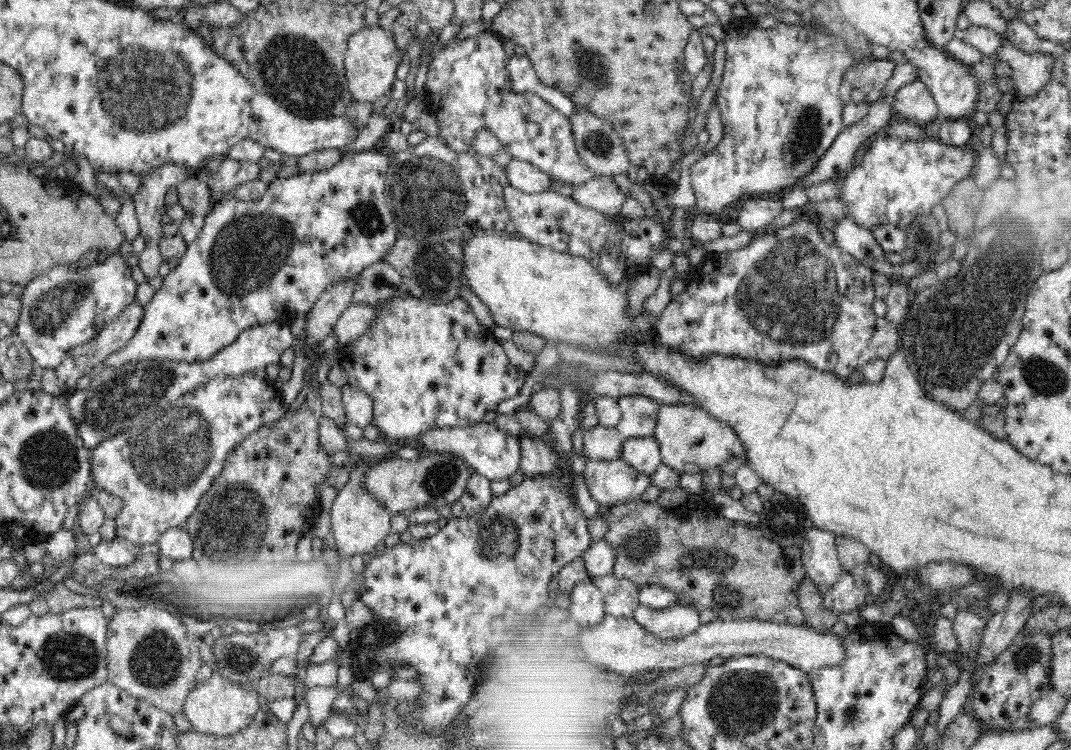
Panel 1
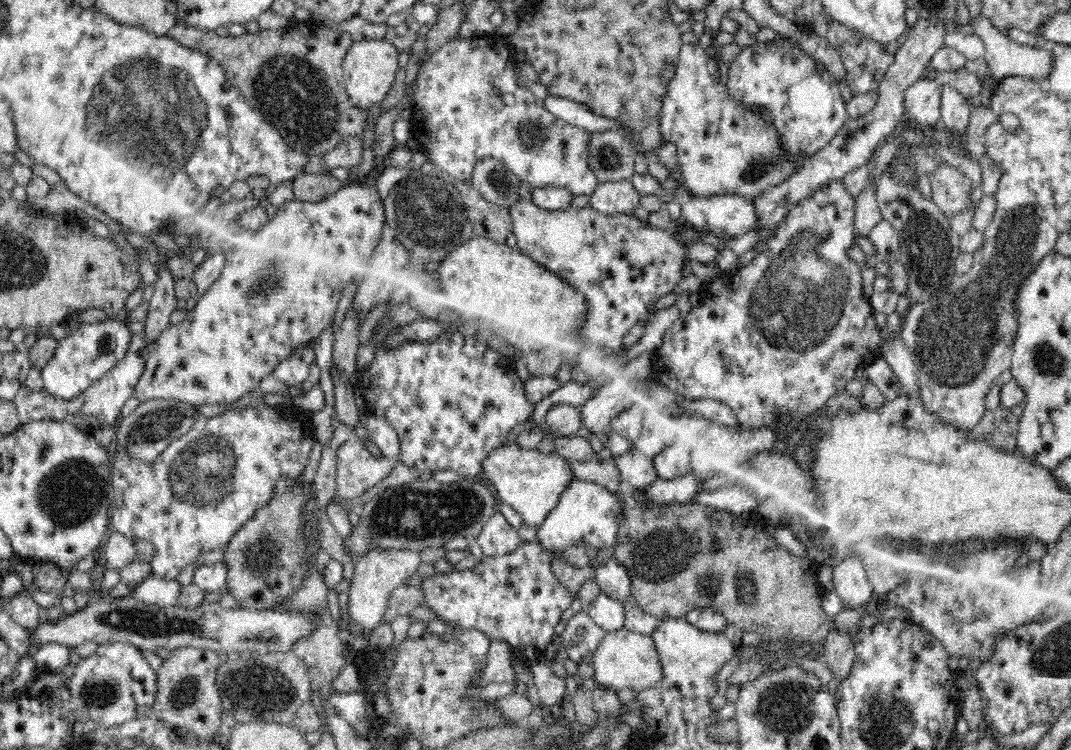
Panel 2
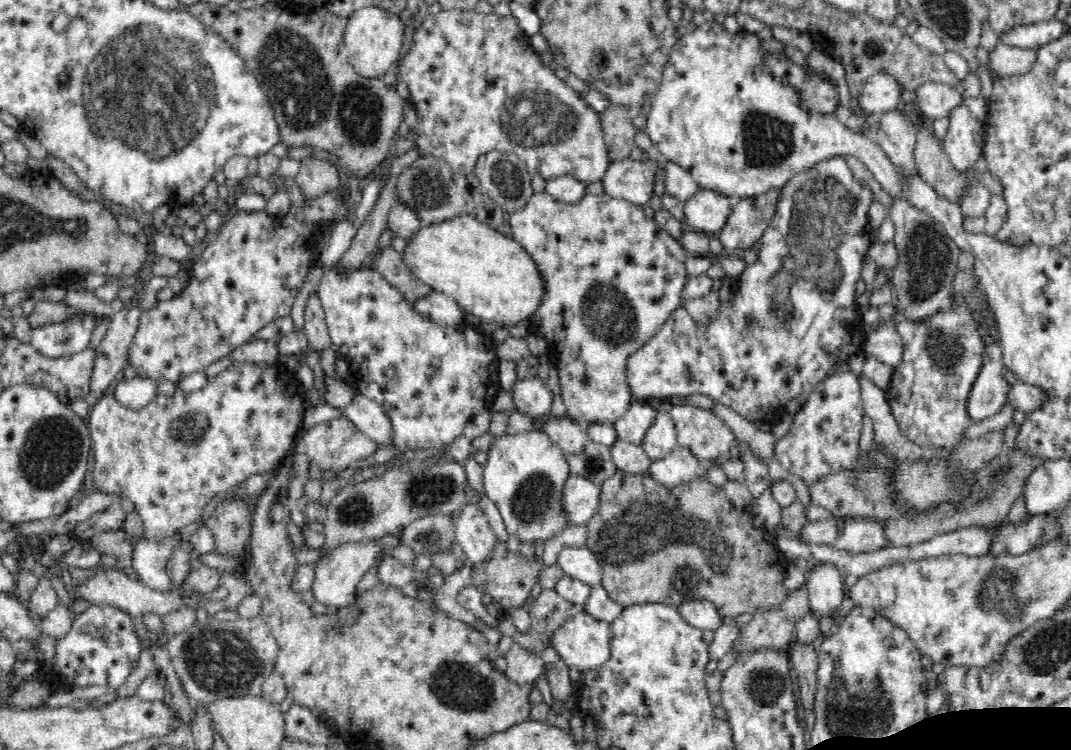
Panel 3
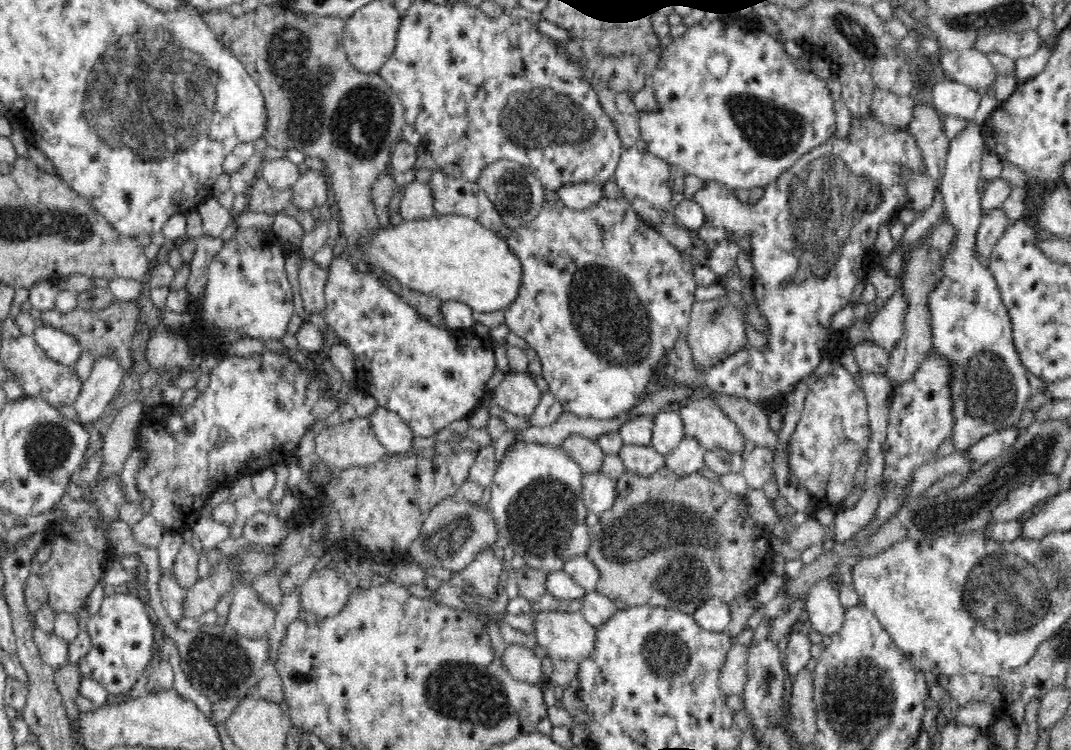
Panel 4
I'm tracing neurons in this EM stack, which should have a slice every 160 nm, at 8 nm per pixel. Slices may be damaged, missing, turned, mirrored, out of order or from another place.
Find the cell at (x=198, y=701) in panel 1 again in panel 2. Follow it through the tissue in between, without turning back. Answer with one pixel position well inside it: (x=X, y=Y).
(x=261, y=749)

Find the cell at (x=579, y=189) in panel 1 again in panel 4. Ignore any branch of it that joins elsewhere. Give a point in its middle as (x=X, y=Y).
(x=641, y=174)

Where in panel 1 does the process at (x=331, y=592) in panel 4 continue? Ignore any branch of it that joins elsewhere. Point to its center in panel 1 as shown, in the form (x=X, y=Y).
(x=360, y=523)

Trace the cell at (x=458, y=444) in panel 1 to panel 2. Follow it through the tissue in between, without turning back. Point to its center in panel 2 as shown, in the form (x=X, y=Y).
(x=532, y=482)

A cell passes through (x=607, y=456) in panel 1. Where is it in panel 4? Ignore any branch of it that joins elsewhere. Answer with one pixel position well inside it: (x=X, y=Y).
(x=639, y=460)

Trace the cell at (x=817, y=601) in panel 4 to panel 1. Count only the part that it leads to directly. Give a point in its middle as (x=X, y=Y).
(x=820, y=557)

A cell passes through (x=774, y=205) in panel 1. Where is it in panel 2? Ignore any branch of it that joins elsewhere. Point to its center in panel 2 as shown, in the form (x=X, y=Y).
(x=726, y=216)

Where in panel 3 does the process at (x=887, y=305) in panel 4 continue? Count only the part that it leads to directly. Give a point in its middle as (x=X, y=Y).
(x=886, y=344)

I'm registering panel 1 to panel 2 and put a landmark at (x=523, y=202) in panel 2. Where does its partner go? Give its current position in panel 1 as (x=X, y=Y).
(x=522, y=187)

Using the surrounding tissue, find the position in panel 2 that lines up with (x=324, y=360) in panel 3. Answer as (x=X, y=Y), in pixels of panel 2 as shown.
(x=342, y=387)

